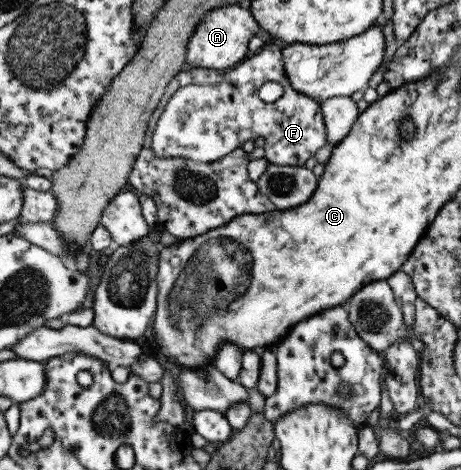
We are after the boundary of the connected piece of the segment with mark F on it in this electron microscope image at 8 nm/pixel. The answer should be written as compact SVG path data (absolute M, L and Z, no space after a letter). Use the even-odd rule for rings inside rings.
M263 45L259 52L253 56L246 56L232 69L222 72L222 75L223 80L219 84L211 86L188 84L178 88L167 101L153 127L151 137L150 147L157 158L178 156L195 162L208 163L229 155L229 152L241 146L246 140L253 141L261 136L264 140L264 157L269 163L303 167L305 160L311 158L317 149L325 144L325 127L320 103L291 88L288 77L285 76L280 49L277 46ZM264 82L278 82L281 85L282 94L275 101L265 103L257 97L257 89Z

